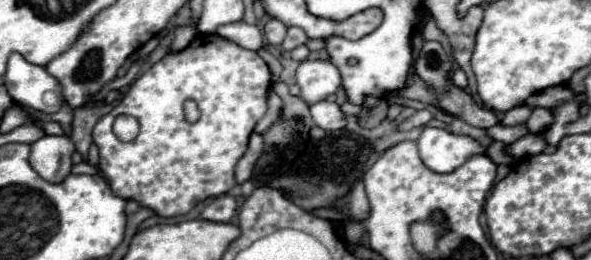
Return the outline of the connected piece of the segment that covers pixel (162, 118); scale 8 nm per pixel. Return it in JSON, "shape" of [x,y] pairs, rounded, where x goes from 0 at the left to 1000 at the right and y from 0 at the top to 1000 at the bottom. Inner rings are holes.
{"shape":[[[338,127],[315,188],[284,204],[247,281],[240,281],[220,327],[200,412],[176,442],[159,488],[159,542],[169,573],[169,658],[179,681],[190,742],[206,765],[227,765],[237,788],[261,804],[271,835],[315,827],[332,781],[386,742],[399,712],[396,642],[420,573],[420,527],[433,465],[450,435],[453,342],[457,265],[450,235],[433,196],[409,188],[369,135]],[[325,365],[332,365],[332,404],[338,419],[338,458],[332,473],[318,473],[308,435],[311,388]],[[206,435],[230,450],[237,473],[237,512],[220,550],[206,550],[190,504],[193,458]]]}

